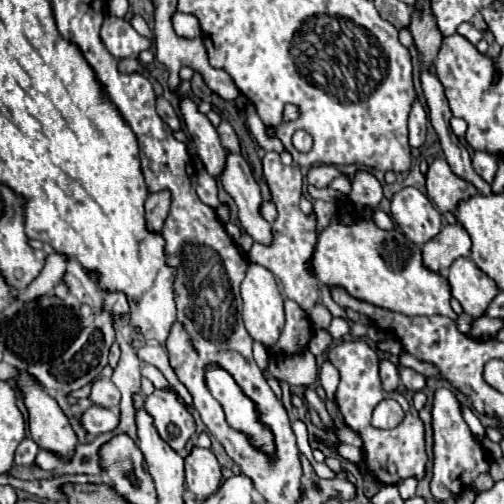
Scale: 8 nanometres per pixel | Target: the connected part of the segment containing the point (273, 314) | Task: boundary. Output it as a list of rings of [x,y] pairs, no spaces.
[[[252,262],[248,266],[248,272],[242,282],[240,292],[242,292],[242,302],[244,302],[242,316],[244,316],[246,330],[250,332],[250,336],[254,340],[262,342],[264,346],[272,346],[272,342],[276,342],[276,338],[280,336],[280,332],[284,328],[284,298],[280,294],[276,276],[270,270],[266,270],[264,266]]]

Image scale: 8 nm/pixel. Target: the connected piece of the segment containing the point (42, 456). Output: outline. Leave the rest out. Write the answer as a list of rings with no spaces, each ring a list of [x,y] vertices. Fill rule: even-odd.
[[[40,450],[34,464],[42,470],[54,470],[60,464],[60,458],[52,458],[52,454],[48,454],[48,450]]]

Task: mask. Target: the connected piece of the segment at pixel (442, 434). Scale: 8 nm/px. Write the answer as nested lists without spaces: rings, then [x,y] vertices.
[[[438,388],[434,392],[432,400],[432,432],[434,432],[434,466],[432,466],[432,480],[430,480],[430,492],[436,500],[448,500],[458,496],[462,490],[472,488],[472,482],[478,474],[488,472],[490,458],[482,450],[480,442],[470,432],[468,424],[464,422],[460,414],[460,402],[456,396],[446,390]]]

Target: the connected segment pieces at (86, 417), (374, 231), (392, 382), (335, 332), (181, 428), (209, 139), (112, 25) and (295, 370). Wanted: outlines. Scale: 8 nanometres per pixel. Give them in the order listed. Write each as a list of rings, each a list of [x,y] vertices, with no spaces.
[[[90,406],[80,418],[80,426],[90,436],[110,432],[110,430],[116,428],[116,424],[118,424],[118,416],[112,410],[106,410],[106,408],[100,408],[100,406]]]
[[[336,214],[330,224],[318,234],[318,242],[312,254],[312,274],[320,284],[328,288],[344,288],[352,298],[380,306],[406,316],[432,316],[442,314],[452,320],[458,314],[450,308],[448,280],[440,274],[432,274],[422,266],[420,248],[406,240],[402,232],[382,230],[372,220],[352,216],[350,224],[344,224],[342,214]]]
[[[382,360],[382,364],[380,364],[380,380],[382,380],[382,388],[386,392],[392,392],[392,390],[398,388],[398,384],[400,384],[398,368],[390,360]]]
[[[334,318],[332,324],[330,324],[330,328],[328,328],[328,332],[330,332],[330,336],[332,336],[334,340],[340,340],[342,336],[346,336],[346,334],[350,332],[350,328],[348,328],[346,320],[342,320],[342,318]]]
[[[156,390],[146,398],[144,410],[154,418],[160,438],[180,454],[188,438],[194,434],[194,418],[188,408],[176,400],[174,392]]]
[[[180,94],[180,112],[182,112],[182,120],[186,124],[184,128],[190,134],[190,138],[194,140],[196,152],[198,152],[200,160],[204,162],[208,174],[220,176],[220,170],[224,168],[226,150],[220,144],[216,128],[210,124],[206,114],[202,114],[198,110],[198,104],[190,96]]]
[[[106,16],[102,26],[102,42],[110,50],[110,54],[118,60],[138,56],[142,50],[150,48],[150,40],[140,36],[130,22],[118,16]]]
[[[304,350],[304,354],[296,354],[290,358],[290,366],[286,366],[286,360],[270,360],[266,376],[276,376],[278,380],[288,380],[291,386],[291,393],[303,396],[305,387],[316,384],[318,378],[318,366],[316,358],[310,350]]]

